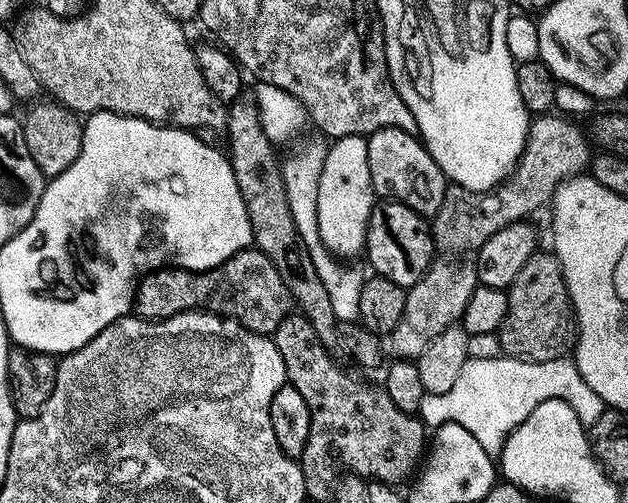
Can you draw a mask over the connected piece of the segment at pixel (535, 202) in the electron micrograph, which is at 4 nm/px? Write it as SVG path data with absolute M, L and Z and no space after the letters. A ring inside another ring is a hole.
M537 115L532 118L525 149L513 172L497 188L490 189L488 193L477 193L474 189L464 189L455 184L446 188L439 211L431 217L433 243L442 254L469 255L481 249L495 231L503 231L503 227L511 223L532 218L536 209L544 205L546 208L552 202L553 192L563 182L584 174L590 168L590 138L587 133L585 138L584 131L575 122L553 116Z

